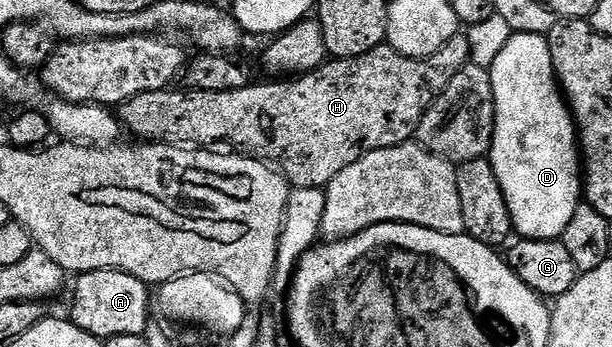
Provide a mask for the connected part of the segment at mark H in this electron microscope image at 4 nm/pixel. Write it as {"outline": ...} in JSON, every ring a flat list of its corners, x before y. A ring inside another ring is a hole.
{"outline":[[457,32,437,54,431,54,428,58,407,58,398,53,393,46,385,44,374,48,370,52,366,52,362,56,329,60,323,66,319,66,318,69,309,72,309,74,302,74,293,77,291,80,268,80,272,82,264,82,261,86,253,84,246,88,227,90,226,92,202,92,201,90,185,90,183,88,169,88,167,90,159,90,158,92,142,92,142,96,134,96,118,107,118,121,127,133,129,130,134,137,140,138,136,140,139,140,141,143,155,144,157,146,182,146,202,150,227,148,229,151,237,154,250,158,258,158,261,162,278,164,284,177,288,179,295,189,312,188,324,190,332,183,334,176,338,176,338,172,343,172,345,168,350,168,350,164,362,160,362,156,382,148,394,148,395,146,405,145,415,135,418,124,422,120,422,116,426,116,430,104,434,104,434,100,438,100,438,96,442,96,442,92,446,92,450,80,454,80,454,76,458,76,458,72,462,72,462,68,469,65,469,62,470,40,467,33,464,32]]}

